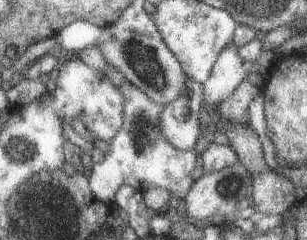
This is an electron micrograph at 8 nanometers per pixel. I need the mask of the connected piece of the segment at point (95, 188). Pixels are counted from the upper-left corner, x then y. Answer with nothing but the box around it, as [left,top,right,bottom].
[77,46,197,206]

